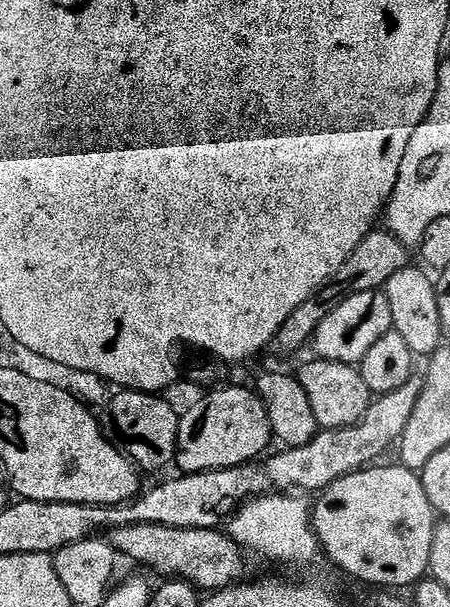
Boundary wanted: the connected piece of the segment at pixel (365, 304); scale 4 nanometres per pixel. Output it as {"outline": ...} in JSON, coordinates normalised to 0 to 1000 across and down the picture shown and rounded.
{"outline":[[[856,479],[791,484],[756,498],[756,504],[747,504],[747,511],[738,511],[729,524],[711,530],[693,562],[693,573],[707,578],[704,591],[796,603],[802,601],[809,583],[827,577],[827,568],[842,557],[853,557],[853,550],[862,550],[873,539],[871,511],[862,506]]]}

